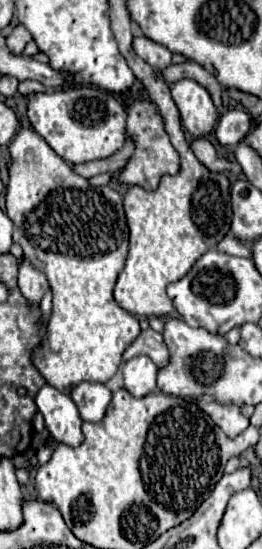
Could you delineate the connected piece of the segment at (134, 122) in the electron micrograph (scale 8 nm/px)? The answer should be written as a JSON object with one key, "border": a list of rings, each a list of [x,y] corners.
{"border":[[[135,100],[127,110],[127,132],[135,140],[135,154],[127,162],[127,166],[119,172],[119,180],[129,186],[143,186],[145,190],[155,190],[161,176],[179,172],[179,152],[169,142],[169,136],[163,128],[163,118],[155,110],[155,104],[149,100]]]}

